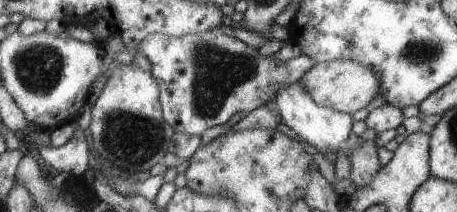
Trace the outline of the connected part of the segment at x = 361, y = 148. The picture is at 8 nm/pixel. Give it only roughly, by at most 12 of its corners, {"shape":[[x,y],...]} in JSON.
{"shape":[[359,139],[346,154],[350,180],[362,188],[382,167],[374,141]]}

